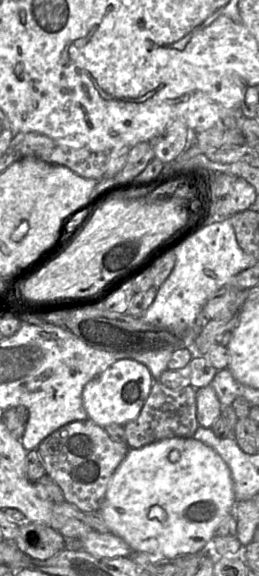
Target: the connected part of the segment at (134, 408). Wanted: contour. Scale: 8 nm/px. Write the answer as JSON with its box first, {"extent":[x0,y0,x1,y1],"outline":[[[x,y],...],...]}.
{"extent":[82,359,153,428],"outline":[[[132,359],[115,361],[83,389],[82,401],[88,419],[103,428],[111,424],[124,426],[137,419],[153,383],[151,372],[144,364]]]}

